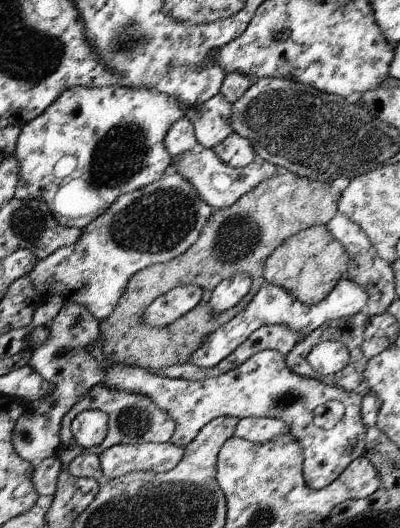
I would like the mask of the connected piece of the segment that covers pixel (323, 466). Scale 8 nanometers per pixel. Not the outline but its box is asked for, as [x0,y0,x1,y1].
[102,350,367,490]

